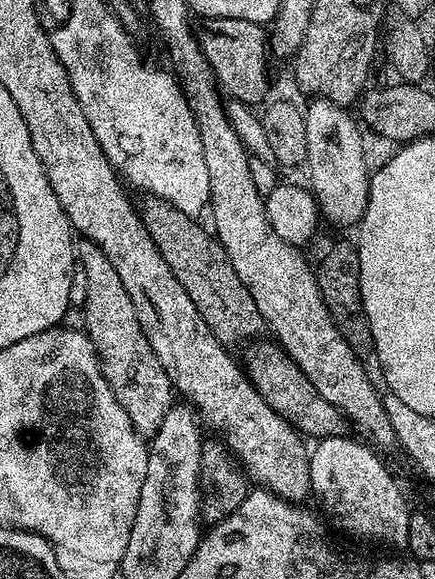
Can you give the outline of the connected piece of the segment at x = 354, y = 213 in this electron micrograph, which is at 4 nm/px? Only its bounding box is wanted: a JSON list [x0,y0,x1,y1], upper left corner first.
[304,97,372,228]

